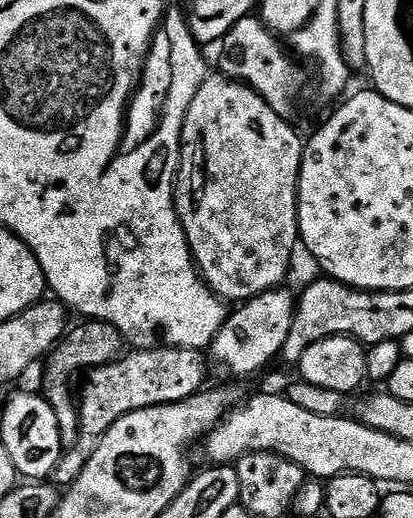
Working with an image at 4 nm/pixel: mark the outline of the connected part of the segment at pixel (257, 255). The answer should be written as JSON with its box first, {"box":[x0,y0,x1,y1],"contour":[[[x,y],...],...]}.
{"box":[175,75,304,303],"contour":[[[208,75],[197,95],[193,95],[193,103],[189,103],[189,111],[185,115],[183,124],[183,140],[185,148],[181,153],[181,161],[184,166],[195,169],[191,177],[187,171],[180,172],[175,186],[175,209],[179,212],[179,221],[183,225],[183,230],[187,236],[187,242],[191,248],[191,258],[195,260],[195,267],[199,271],[199,276],[218,297],[225,303],[242,303],[251,301],[257,295],[268,293],[270,289],[280,288],[287,277],[287,272],[291,269],[291,260],[295,257],[295,245],[300,244],[299,239],[299,172],[303,162],[304,138],[295,134],[292,122],[288,118],[277,115],[269,103],[255,89],[249,88],[243,82],[232,79],[230,76],[215,77]]]}

